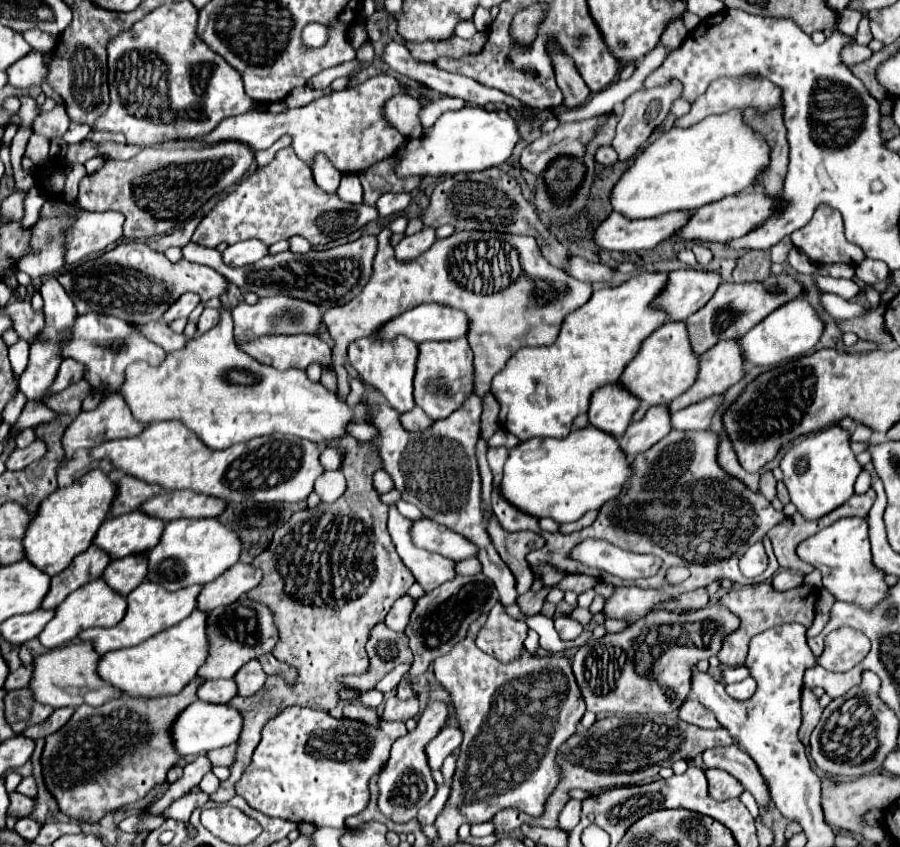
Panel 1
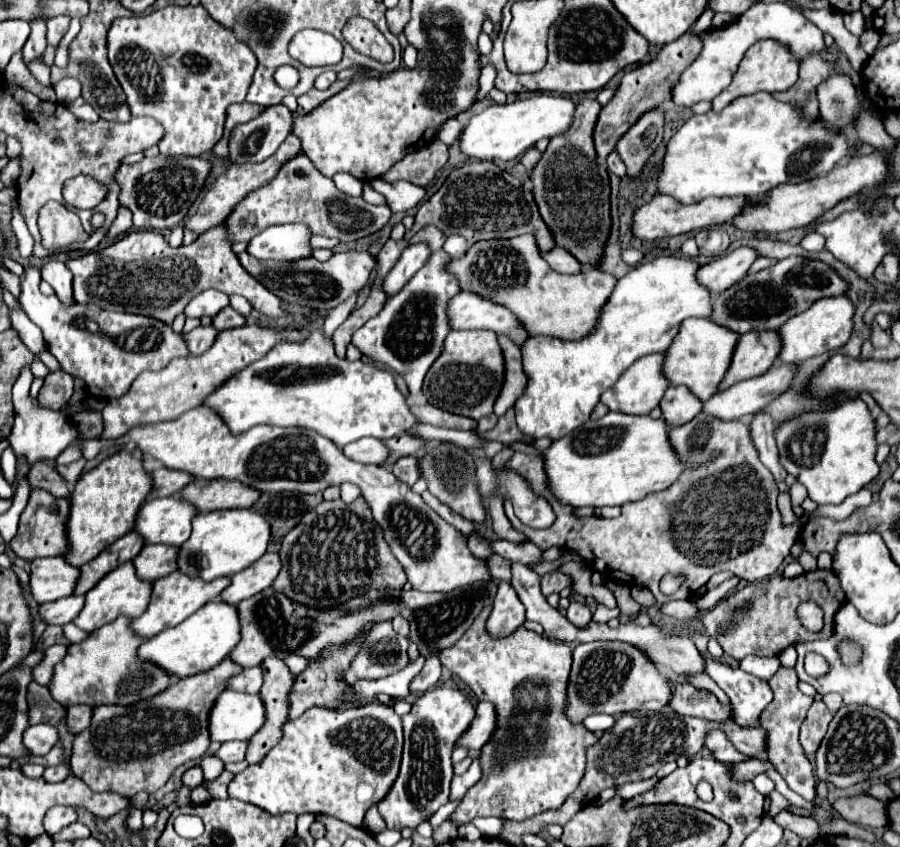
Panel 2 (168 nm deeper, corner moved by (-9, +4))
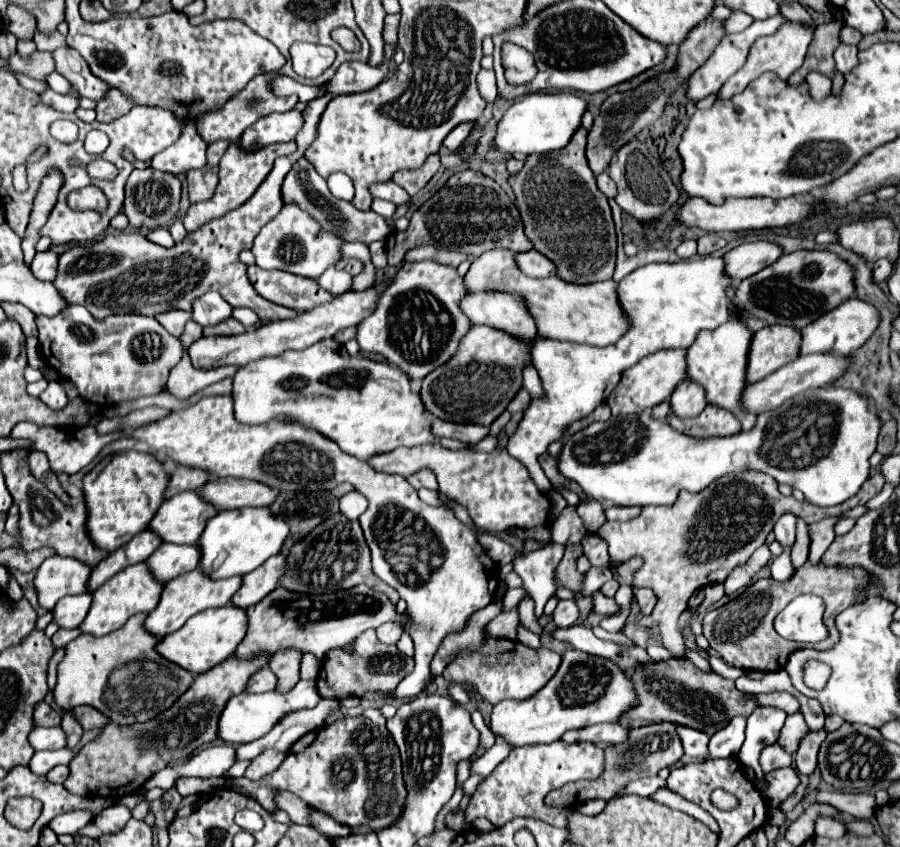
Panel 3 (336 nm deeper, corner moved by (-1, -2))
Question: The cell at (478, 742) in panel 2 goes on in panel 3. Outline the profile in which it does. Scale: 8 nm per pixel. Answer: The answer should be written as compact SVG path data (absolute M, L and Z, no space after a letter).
M568 650L552 680L530 700L502 700L492 710L492 732L504 736L512 746L554 742L566 730L590 724L614 722L636 704L630 678L610 660L586 652Z

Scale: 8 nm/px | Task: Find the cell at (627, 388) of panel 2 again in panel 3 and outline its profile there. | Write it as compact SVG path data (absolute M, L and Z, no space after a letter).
M686 348L654 352L646 358L642 358L638 364L634 364L632 368L628 368L622 374L622 380L618 382L618 386L608 396L606 402L612 408L612 416L642 412L646 408L654 408L656 404L666 400L682 380L686 380Z

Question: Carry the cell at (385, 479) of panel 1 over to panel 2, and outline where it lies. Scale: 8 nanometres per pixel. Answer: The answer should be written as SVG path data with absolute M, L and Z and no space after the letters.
M414 456L400 458L400 460L392 466L392 474L394 474L400 482L406 482L408 486L412 486L412 484L420 478L420 472L418 472L418 458L414 458Z

